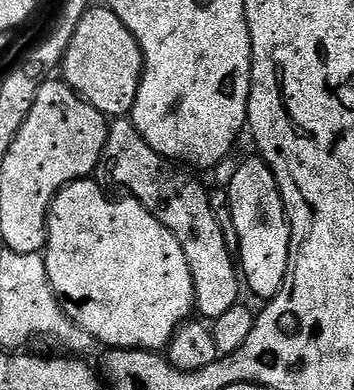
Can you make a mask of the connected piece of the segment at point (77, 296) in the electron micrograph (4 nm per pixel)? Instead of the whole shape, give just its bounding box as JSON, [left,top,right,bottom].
[45,178,194,351]

